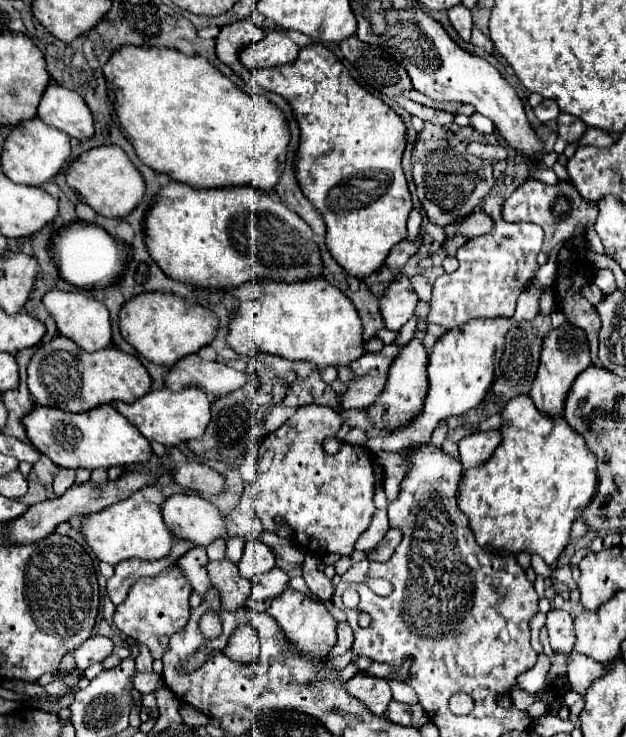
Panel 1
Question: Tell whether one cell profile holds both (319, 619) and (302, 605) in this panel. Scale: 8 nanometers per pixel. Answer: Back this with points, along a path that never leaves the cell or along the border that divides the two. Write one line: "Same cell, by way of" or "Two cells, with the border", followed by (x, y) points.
Same cell, by way of (311, 614)

